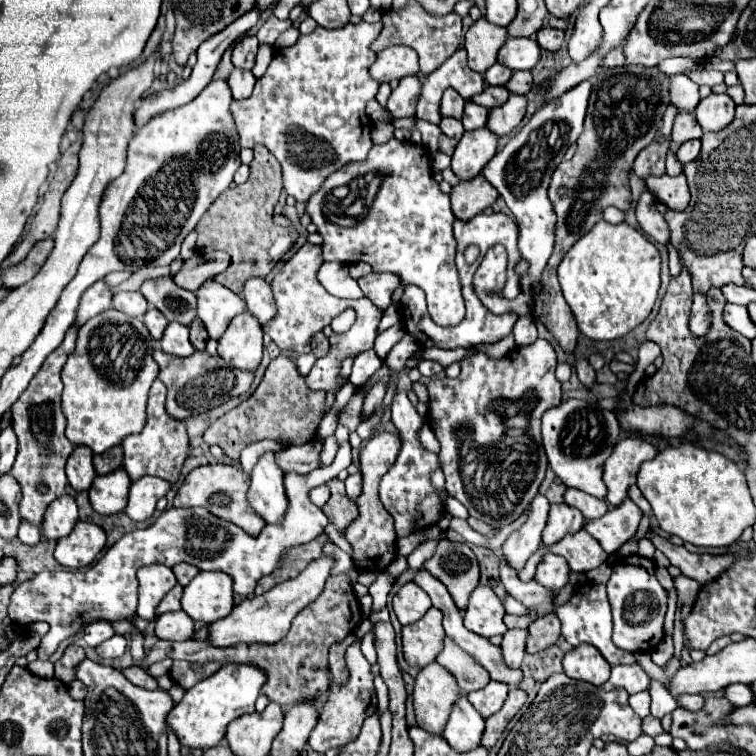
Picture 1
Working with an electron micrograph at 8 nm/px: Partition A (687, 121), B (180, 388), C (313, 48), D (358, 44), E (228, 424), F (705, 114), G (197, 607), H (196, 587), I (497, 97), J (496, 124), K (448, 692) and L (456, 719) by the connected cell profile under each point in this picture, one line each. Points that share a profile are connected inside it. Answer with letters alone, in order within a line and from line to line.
A
B
C D
E
F
G H
I
J
K
L

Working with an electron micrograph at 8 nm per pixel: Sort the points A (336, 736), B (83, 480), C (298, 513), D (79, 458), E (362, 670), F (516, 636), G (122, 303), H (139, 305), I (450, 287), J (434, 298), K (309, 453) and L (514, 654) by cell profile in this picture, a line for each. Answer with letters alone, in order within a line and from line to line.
A E
B D
C
F L
G H
I J
K

